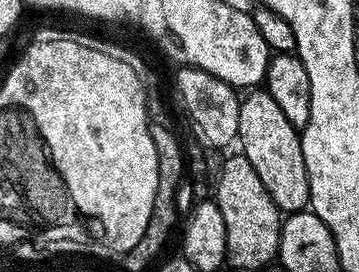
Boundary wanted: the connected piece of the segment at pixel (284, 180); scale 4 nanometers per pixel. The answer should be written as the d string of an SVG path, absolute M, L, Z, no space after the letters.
M267 91L249 92L241 100L238 111L239 145L239 152L250 159L254 171L258 171L258 179L262 179L262 187L270 191L270 199L274 199L281 214L298 213L309 208L310 183L306 163L302 159L300 133Z

